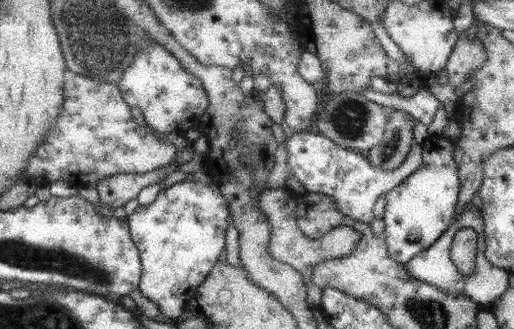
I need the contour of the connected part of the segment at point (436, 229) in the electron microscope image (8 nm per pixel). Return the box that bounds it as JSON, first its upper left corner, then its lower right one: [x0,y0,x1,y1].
[382,135,460,265]

